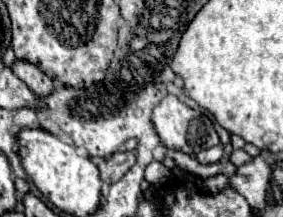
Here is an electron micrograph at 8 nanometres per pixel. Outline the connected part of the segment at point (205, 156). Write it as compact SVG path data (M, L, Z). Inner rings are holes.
M216 145L216 147L210 147L210 149L200 151L200 153L196 155L196 159L198 159L198 163L204 163L204 165L220 161L220 159L222 159L222 145Z

